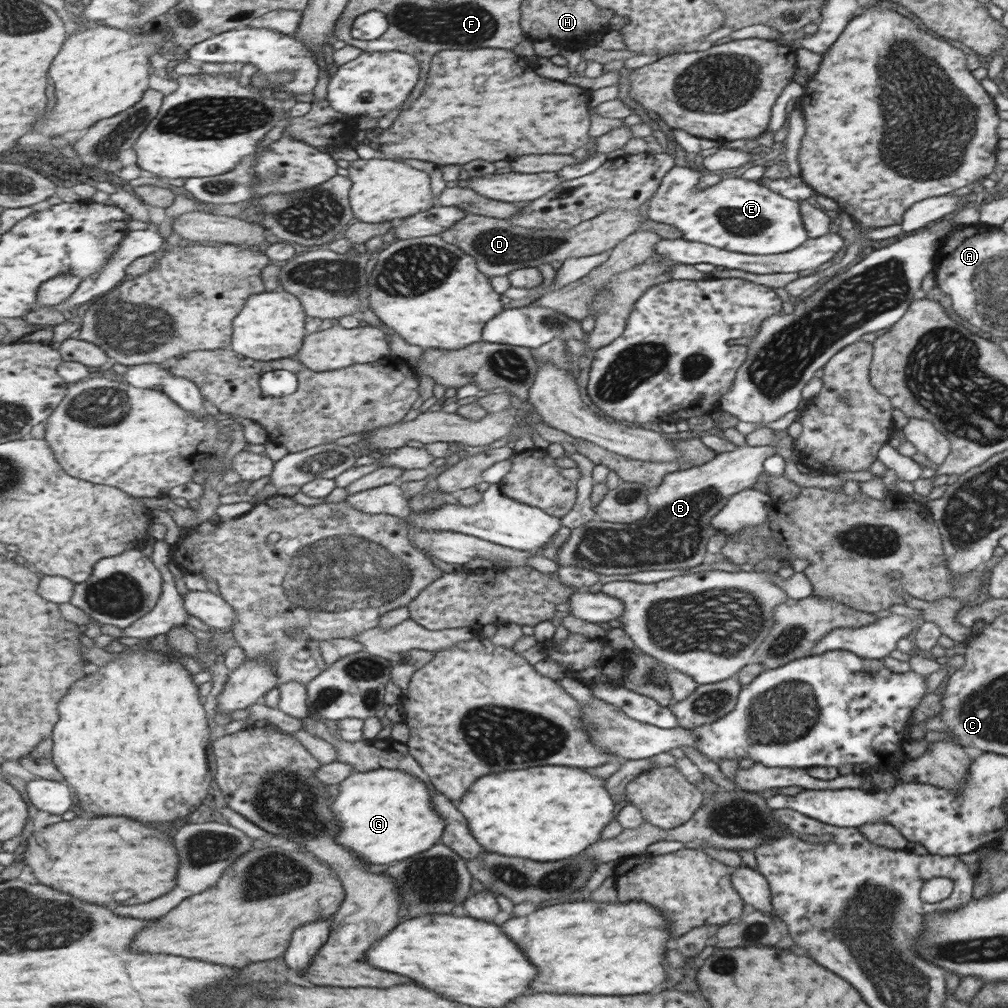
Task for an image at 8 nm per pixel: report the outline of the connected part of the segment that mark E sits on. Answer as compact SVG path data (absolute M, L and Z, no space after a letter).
M674 164L661 177L659 186L647 202L647 219L677 228L683 234L683 240L741 254L789 252L808 239L807 228L799 220L799 201L785 198L759 181L741 177L723 179L701 189L700 175L690 167Z

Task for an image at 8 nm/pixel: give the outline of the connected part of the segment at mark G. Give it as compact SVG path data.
M399 769L351 773L339 784L333 811L342 832L337 842L357 852L371 866L387 866L431 848L444 834L445 820L431 808L432 795L420 779Z

